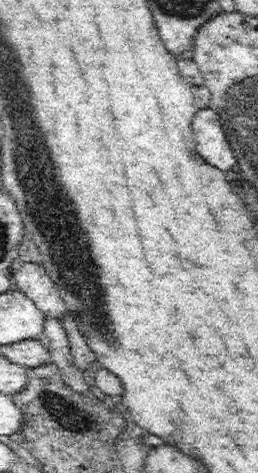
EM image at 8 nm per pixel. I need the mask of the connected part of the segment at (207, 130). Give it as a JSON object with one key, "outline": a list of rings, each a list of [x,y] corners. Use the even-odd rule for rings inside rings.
{"outline":[[[207,107],[200,109],[192,118],[191,129],[196,140],[198,154],[220,170],[237,169],[234,151],[227,141],[220,115]]]}

